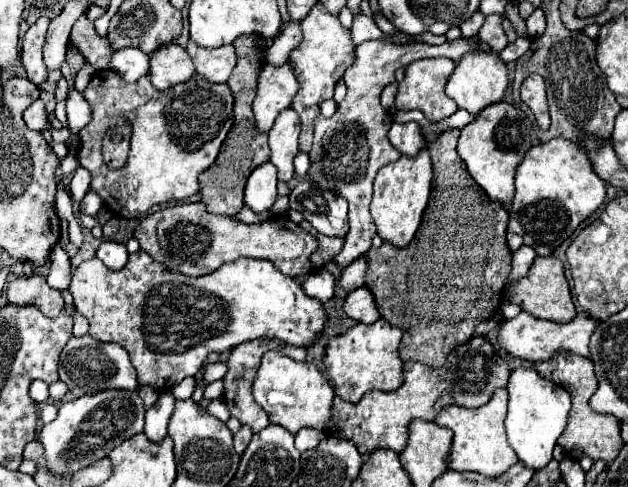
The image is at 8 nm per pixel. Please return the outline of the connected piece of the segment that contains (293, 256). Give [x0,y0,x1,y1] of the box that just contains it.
[135,202,319,278]

